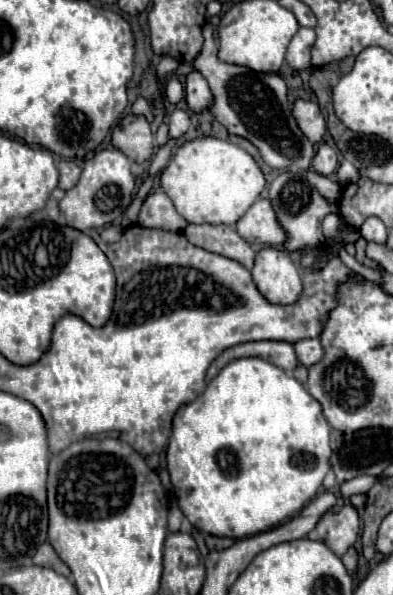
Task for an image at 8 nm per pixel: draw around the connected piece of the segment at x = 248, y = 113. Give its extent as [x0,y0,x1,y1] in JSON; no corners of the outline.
[193,21,315,172]

